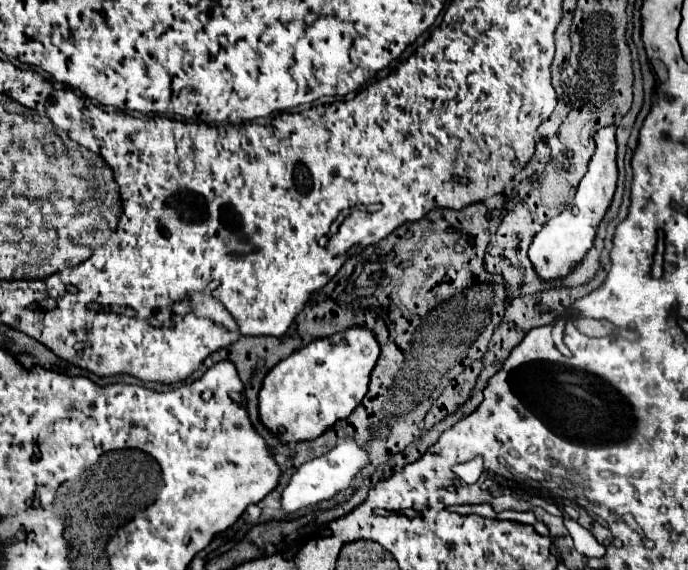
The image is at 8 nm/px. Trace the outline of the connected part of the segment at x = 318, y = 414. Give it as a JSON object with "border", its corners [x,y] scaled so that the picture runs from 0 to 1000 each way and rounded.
{"border":[[[510,572],[475,593],[461,593],[420,628],[400,639],[376,688],[379,740],[411,775],[455,772],[487,737],[504,733],[533,691],[536,660],[548,639],[554,607],[545,582],[531,572]]]}

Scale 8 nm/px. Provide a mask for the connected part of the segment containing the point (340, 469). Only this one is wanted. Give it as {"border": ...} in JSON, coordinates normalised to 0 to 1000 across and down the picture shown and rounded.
{"border":[[[504,765],[499,768],[481,793],[455,804],[449,811],[443,811],[423,839],[423,846],[417,849],[417,856],[411,860],[408,870],[408,891],[417,902],[426,902],[438,891],[446,891],[452,884],[464,884],[469,877],[481,877],[487,867],[493,867],[496,860],[510,856],[510,842],[516,842],[516,835],[539,811],[539,796],[536,789],[519,775],[516,765]]]}

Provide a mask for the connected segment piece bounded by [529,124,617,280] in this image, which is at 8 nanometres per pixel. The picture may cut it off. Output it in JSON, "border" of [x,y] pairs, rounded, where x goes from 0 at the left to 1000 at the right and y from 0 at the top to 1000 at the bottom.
{"border":[[[894,218],[888,221],[876,221],[871,225],[871,232],[865,232],[865,270],[856,284],[853,305],[847,309],[839,340],[833,347],[830,358],[824,358],[824,365],[801,382],[789,404],[775,418],[772,432],[769,432],[769,456],[775,460],[781,481],[789,491],[810,491],[815,484],[821,484],[833,463],[844,460],[850,442],[859,435],[862,418],[865,418],[865,400],[874,389],[874,382],[879,379],[885,354],[891,351],[891,337],[894,337],[894,323],[897,323],[897,288],[894,288]]]}

